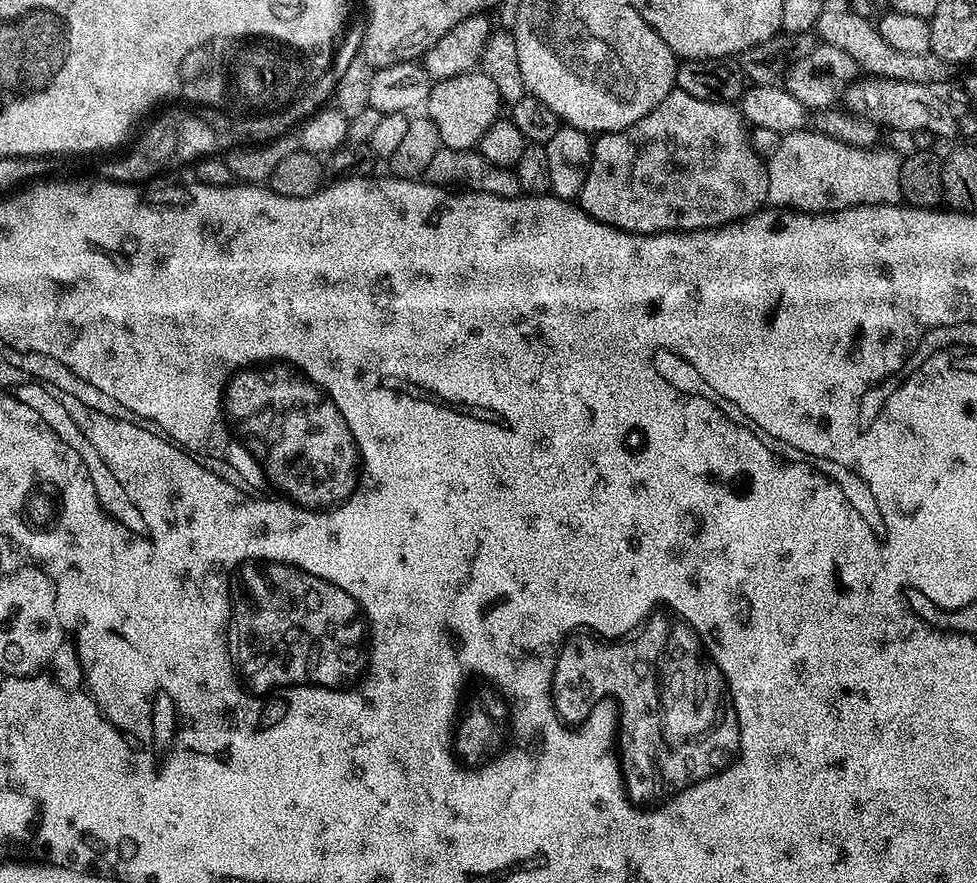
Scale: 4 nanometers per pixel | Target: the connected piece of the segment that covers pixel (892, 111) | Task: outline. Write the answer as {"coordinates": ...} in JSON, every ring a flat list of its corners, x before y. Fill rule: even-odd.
{"coordinates":[[865,79,847,93,846,104,851,111,873,120,885,129,897,128,900,132,930,132,933,137,952,136,956,132,957,113,943,95,939,96,935,87,915,82,897,80],[863,84,863,85,862,85]]}

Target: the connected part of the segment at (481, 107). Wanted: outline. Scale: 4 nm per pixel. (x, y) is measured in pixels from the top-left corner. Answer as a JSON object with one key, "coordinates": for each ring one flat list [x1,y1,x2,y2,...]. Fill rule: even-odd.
{"coordinates":[[473,70,454,78,435,81,428,95,426,114,434,122,434,126,438,126,443,147,466,150,475,149,492,123,501,119,500,108,502,109,502,101,494,82,486,78,483,70]]}

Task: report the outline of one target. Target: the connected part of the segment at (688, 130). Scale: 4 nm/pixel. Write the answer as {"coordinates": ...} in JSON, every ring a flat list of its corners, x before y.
{"coordinates":[[675,87,670,94,666,94,666,98,662,98,662,102,658,102,658,106,654,106,654,110,650,110,650,114,638,118,638,122,626,126,621,132,605,132,592,140,592,161,590,162,590,170,586,174,586,182,578,197,578,206,598,222,608,224,623,232,637,232,640,236,646,236,657,232,697,232,703,228,720,228,724,224,744,220,761,211,765,207,767,198,768,165,752,149,750,132,746,127,743,115,731,104,710,102,702,98,690,98,690,94]]}

